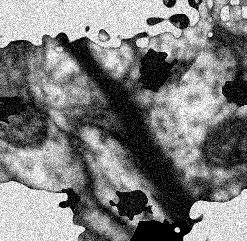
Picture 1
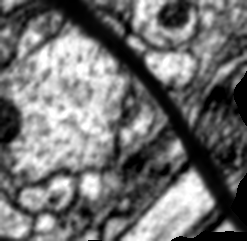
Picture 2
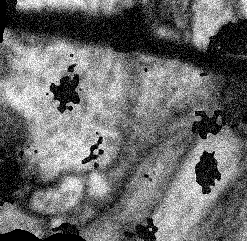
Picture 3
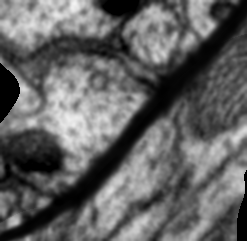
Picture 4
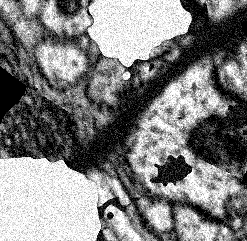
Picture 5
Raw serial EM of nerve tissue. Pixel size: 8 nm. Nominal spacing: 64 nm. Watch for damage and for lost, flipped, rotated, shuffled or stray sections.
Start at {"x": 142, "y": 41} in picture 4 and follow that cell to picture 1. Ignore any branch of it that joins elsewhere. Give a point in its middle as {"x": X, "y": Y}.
{"x": 108, "y": 61}

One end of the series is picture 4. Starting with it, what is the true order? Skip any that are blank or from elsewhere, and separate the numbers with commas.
4, 1, 5, 3, 2

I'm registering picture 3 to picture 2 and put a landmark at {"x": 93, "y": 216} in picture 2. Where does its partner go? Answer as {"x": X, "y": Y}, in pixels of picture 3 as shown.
{"x": 104, "y": 212}

